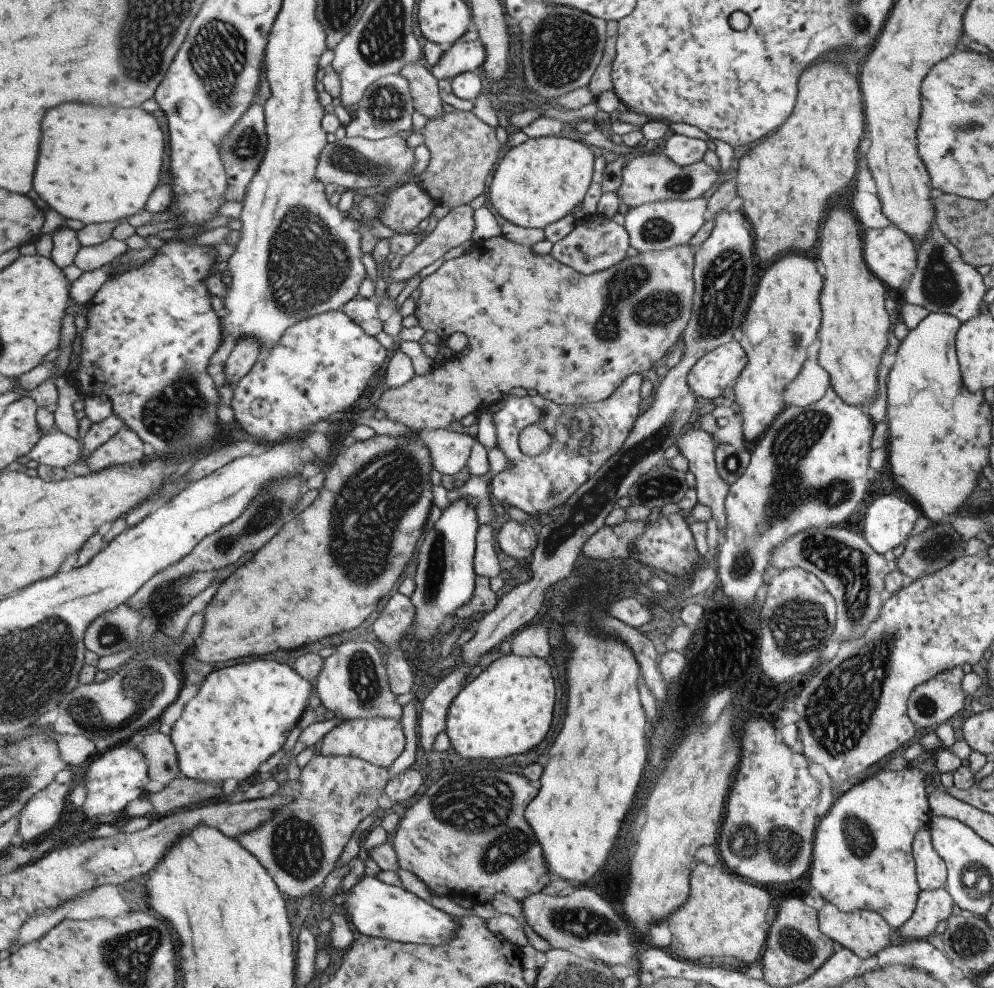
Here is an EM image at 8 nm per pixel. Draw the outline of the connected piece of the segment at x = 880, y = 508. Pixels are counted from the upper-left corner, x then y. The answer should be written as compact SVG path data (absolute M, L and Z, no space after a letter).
M883 494L867 506L863 514L863 538L875 550L875 554L885 554L899 546L913 528L913 522L921 512L901 494Z

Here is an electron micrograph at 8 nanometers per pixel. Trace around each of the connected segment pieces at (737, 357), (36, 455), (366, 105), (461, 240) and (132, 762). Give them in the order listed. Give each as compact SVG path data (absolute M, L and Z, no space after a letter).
M731 340L725 346L717 346L707 352L687 374L687 384L691 392L701 398L713 400L723 394L725 388L731 388L737 382L737 376L747 366L747 354L739 342Z
M51 430L47 436L43 436L35 450L27 456L43 466L49 468L67 468L75 462L83 462L83 442L79 438L67 436L65 432Z
M395 74L377 80L359 102L359 110L353 114L351 124L345 128L351 138L367 138L367 140L387 140L395 138L401 132L413 132L413 112L415 98L411 90L411 82L405 74Z
M459 206L455 210L449 210L449 214L437 224L433 234L425 238L409 256L405 256L397 270L391 272L393 282L411 280L425 266L433 264L439 258L445 258L447 252L471 242L473 232L475 232L475 218L471 206Z
M121 744L107 754L101 754L99 760L91 764L87 770L87 776L83 778L83 784L89 790L87 802L83 806L83 812L87 812L87 818L97 820L97 816L103 814L115 814L117 818L139 798L147 796L145 786L151 780L151 762L147 760L145 752L141 748L135 748L135 744Z

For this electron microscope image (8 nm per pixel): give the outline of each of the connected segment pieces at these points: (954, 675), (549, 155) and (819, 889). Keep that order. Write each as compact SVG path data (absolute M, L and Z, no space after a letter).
M951 668L911 690L907 698L907 716L915 724L915 728L931 728L935 724L939 726L953 714L963 710L963 676L965 674L961 672L961 668Z
M561 134L535 140L529 138L525 144L511 148L501 160L499 168L495 170L489 190L491 202L507 222L515 222L521 228L539 230L569 214L583 200L583 196L587 194L587 186L591 186L591 172L593 172L593 154L589 152L589 146L585 146L583 142L563 138Z
M905 766L905 770L889 772L881 770L875 776L855 784L829 806L827 814L819 820L813 836L813 854L809 864L809 884L811 894L821 896L827 904L833 904L845 914L855 910L877 912L889 924L889 928L899 928L907 922L915 910L919 884L915 880L915 860L913 860L913 838L919 830L925 830L931 822L931 810L925 796L925 772Z

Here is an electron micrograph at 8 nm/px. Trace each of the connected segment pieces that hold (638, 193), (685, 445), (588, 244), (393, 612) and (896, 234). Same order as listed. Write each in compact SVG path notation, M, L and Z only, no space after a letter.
M665 152L663 154L641 154L639 158L633 158L623 166L621 184L615 190L615 196L619 204L625 204L629 210L643 206L643 204L655 204L655 202L673 202L673 200L687 202L687 200L701 198L703 192L707 192L717 180L719 180L717 170L713 170L703 160L683 168L671 162L665 156Z
M687 428L683 436L677 436L677 448L679 448L679 454L687 458L689 462L689 472L695 476L695 492L697 492L697 504L703 504L711 510L711 518L715 520L717 528L719 528L719 540L723 536L723 530L725 530L725 522L727 522L727 516L725 516L725 498L729 494L729 484L719 476L717 472L717 466L715 466L715 444L711 442L711 436L705 434L703 430L693 430L693 428Z
M595 214L583 222L577 222L575 228L565 238L555 242L551 248L551 256L559 260L559 264L571 266L573 270L589 276L623 262L627 248L629 248L629 234L625 232L625 228L617 226L613 220L607 220L603 214Z
M395 594L387 606L383 608L381 616L373 624L373 634L391 648L389 660L387 660L387 670L391 676L391 686L393 692L399 694L409 694L415 686L415 674L411 670L409 660L401 652L401 642L405 634L415 628L417 620L417 606L413 600L405 594Z
M889 226L883 230L863 230L863 260L867 268L889 288L901 288L901 282L907 276L913 276L917 268L917 246L913 238L909 238L897 226Z

